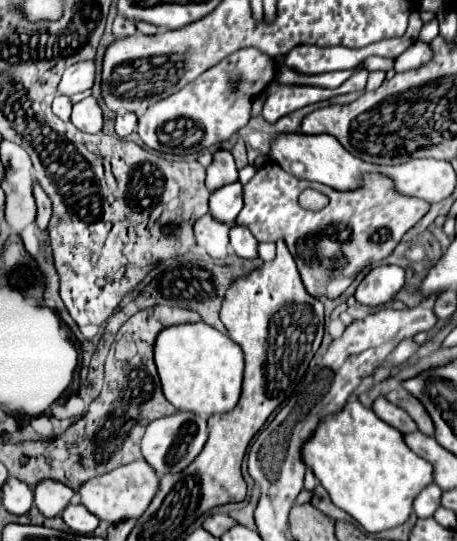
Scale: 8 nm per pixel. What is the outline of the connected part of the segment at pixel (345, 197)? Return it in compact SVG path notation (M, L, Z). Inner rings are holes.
M271 160L243 186L243 200L245 206L235 222L245 224L259 242L283 238L297 262L305 290L311 296L317 296L317 300L339 298L365 266L387 258L401 242L403 234L429 210L429 204L423 200L397 194L393 182L385 176L367 174L361 190L339 192L319 182L299 180ZM305 188L323 192L329 198L329 204L317 212L301 208L297 196Z

